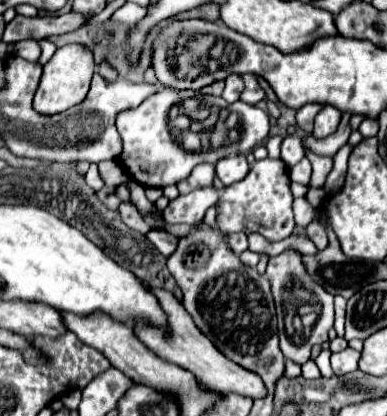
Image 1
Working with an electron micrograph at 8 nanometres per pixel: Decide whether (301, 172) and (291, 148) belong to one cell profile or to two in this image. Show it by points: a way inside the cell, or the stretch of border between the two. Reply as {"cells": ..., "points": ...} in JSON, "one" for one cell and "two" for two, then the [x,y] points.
{"cells":"two","points":[[289,171],[296,164],[298,164],[298,162],[302,160],[302,158],[305,157]]}

